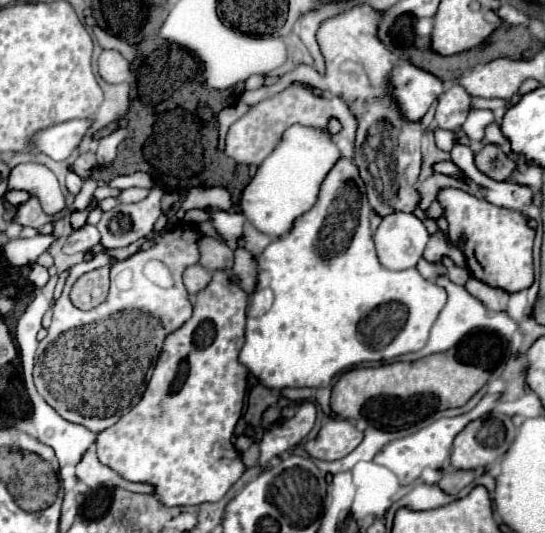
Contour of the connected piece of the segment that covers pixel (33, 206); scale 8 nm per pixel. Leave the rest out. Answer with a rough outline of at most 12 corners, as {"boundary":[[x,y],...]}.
{"boundary":[[29,198],[17,208],[17,222],[41,228],[47,214],[37,198]]}

